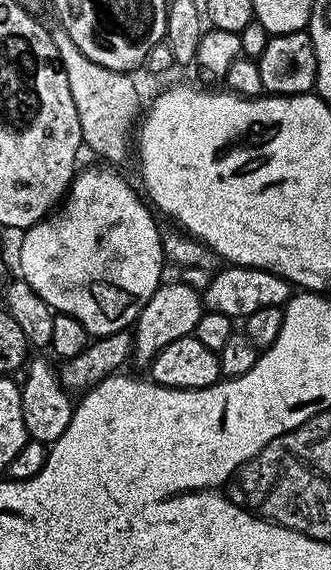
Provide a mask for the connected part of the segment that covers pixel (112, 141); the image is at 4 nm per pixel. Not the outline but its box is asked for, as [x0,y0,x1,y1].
[52,33,141,158]

